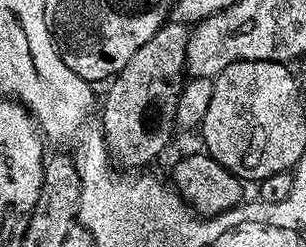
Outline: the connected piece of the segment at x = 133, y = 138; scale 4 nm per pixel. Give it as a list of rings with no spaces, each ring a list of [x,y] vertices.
[[[168,21],[157,36],[149,40],[149,44],[139,46],[130,55],[132,58],[126,59],[123,71],[110,83],[107,103],[101,106],[101,129],[107,139],[107,149],[120,167],[155,164],[176,133],[175,117],[188,73],[187,48],[190,39],[191,30],[184,23]]]

